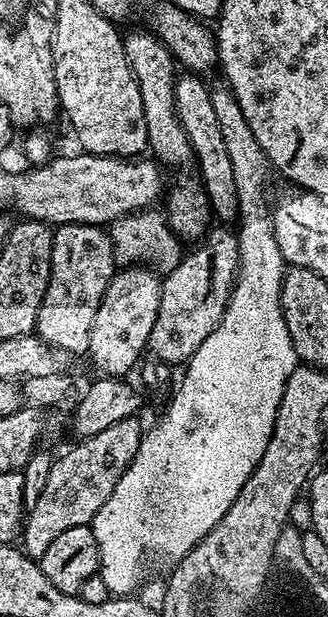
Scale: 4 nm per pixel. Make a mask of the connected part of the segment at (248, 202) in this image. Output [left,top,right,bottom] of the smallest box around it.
[92,88,299,596]

